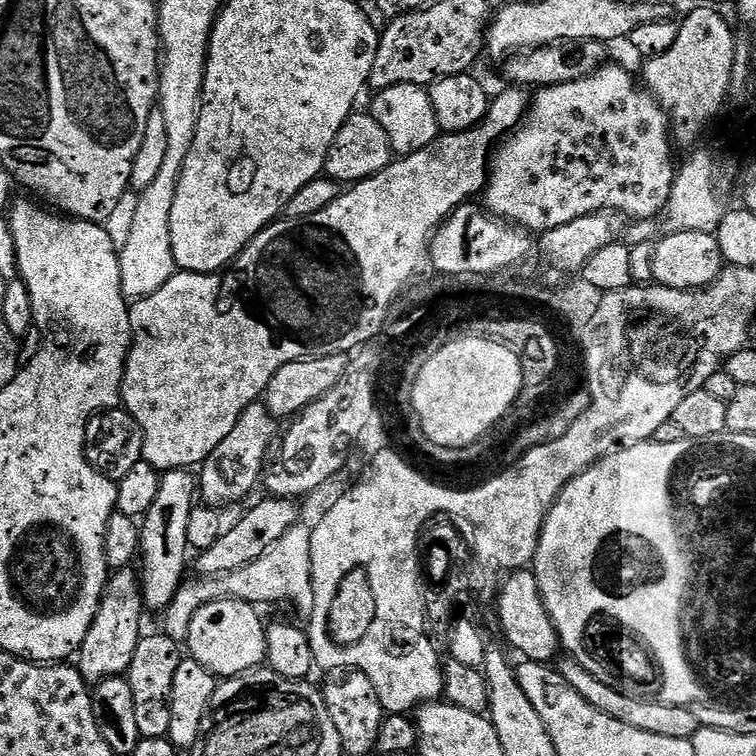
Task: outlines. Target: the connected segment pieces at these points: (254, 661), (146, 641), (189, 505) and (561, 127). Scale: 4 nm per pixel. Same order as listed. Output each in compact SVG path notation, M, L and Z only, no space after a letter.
M219 600L202 606L190 618L190 634L186 652L217 678L237 676L261 667L268 659L266 650L266 624L260 621L255 607L241 600Z
M141 635L134 662L128 667L126 678L134 690L134 715L143 738L165 738L170 730L170 694L174 690L174 674L182 659L182 648L169 636Z
M171 468L160 477L158 495L150 510L142 517L140 551L138 553L140 589L144 595L144 607L149 613L163 613L170 606L174 594L185 583L184 571L190 568L190 549L186 538L186 525L190 522L190 510L198 503L198 480L187 468Z
M609 62L594 74L590 74L578 82L566 82L558 86L539 89L530 104L530 122L525 123L507 138L499 141L498 147L493 151L488 169L488 187L482 193L483 199L492 200L493 206L497 208L493 209L501 217L515 222L519 227L527 228L533 234L543 234L558 226L566 226L566 222L574 222L574 218L582 218L586 214L595 212L619 212L633 221L659 217L667 209L674 190L678 159L676 160L675 154L672 153L674 137L668 113L661 108L656 97L648 91L647 87L641 86L638 80L637 84L635 78L626 69L619 68L615 62Z

